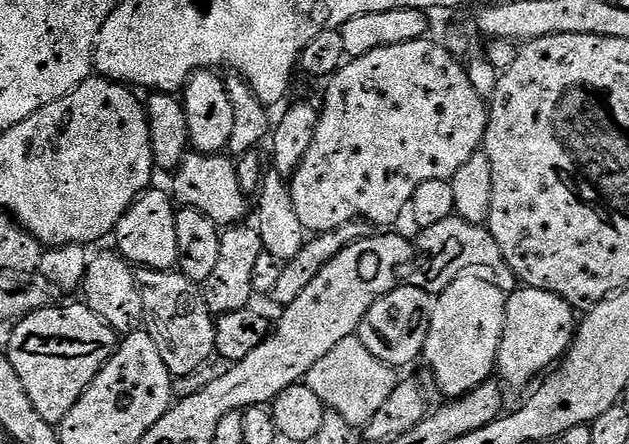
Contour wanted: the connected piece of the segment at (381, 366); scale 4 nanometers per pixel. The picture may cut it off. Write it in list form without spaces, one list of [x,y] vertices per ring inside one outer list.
[[[354,335],[343,339],[339,347],[327,351],[327,355],[323,355],[323,359],[319,359],[315,367],[311,367],[304,384],[319,395],[326,409],[335,410],[339,415],[343,415],[343,419],[347,419],[347,423],[355,427],[364,427],[371,415],[375,415],[375,411],[383,407],[383,403],[396,387],[399,377],[393,373],[396,373],[394,366],[371,355],[371,351],[363,347],[360,336]]]

